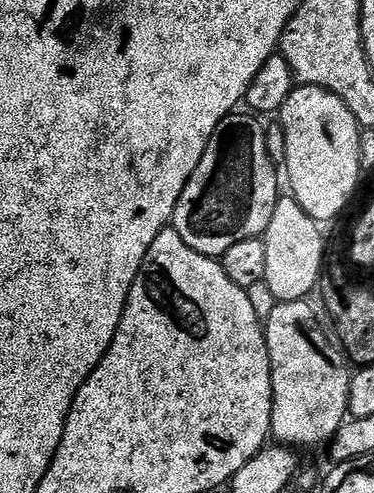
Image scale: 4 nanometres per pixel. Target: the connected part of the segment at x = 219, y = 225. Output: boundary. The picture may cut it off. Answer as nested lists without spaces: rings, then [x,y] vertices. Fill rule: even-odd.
[[[234,111],[215,127],[215,135],[207,143],[207,151],[203,151],[203,159],[199,159],[199,167],[195,167],[195,175],[187,183],[183,195],[173,212],[171,227],[195,251],[204,257],[220,259],[231,247],[244,240],[255,239],[264,234],[271,223],[271,215],[279,200],[277,193],[277,173],[273,170],[273,161],[269,158],[269,145],[265,142],[265,129],[256,116],[245,111]]]

